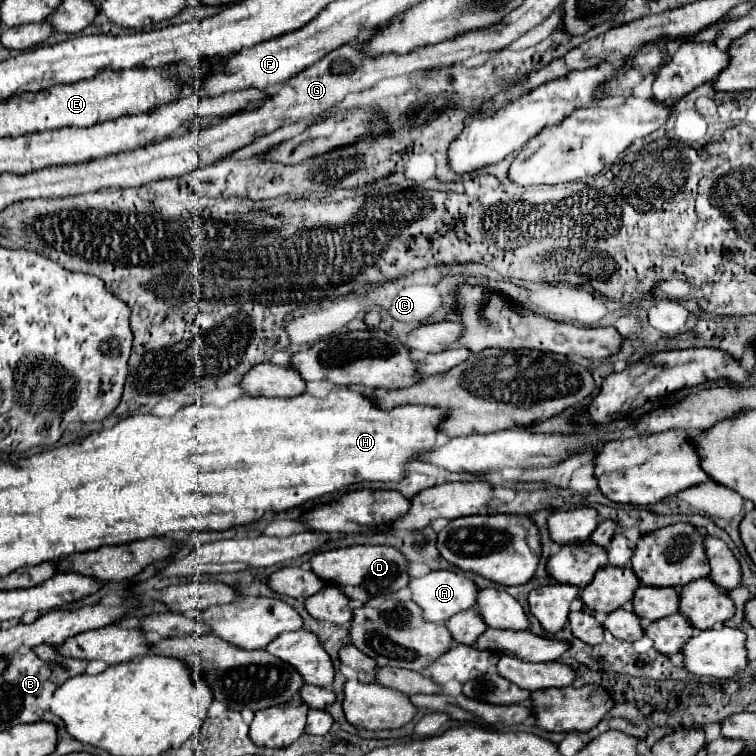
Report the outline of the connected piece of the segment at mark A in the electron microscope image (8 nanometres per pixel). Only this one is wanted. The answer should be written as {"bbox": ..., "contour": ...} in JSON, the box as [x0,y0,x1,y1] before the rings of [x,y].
{"bbox":[408,571,478,623],"contour":[[[432,571],[408,585],[412,601],[424,611],[424,619],[446,623],[452,615],[466,611],[478,601],[478,585],[454,571]]]}

